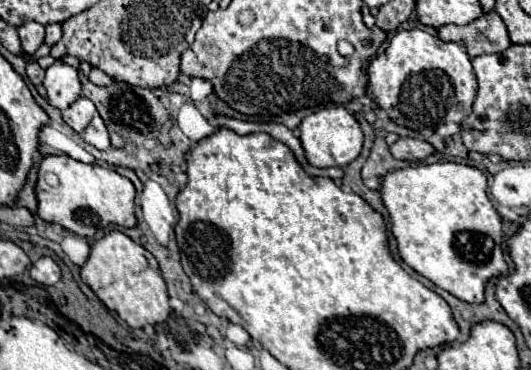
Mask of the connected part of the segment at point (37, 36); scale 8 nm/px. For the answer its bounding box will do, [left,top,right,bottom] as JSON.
[17,21,45,55]

